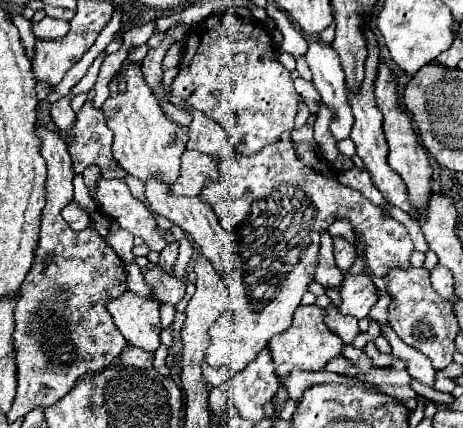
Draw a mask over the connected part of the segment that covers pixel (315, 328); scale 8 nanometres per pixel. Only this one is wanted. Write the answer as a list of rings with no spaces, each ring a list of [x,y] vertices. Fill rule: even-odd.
[[[300,305],[294,313],[292,327],[284,335],[276,335],[276,339],[268,343],[274,361],[274,373],[278,377],[286,377],[292,369],[320,371],[330,359],[340,355],[342,347],[344,347],[342,339],[328,331],[328,327],[324,325],[324,309],[320,309],[318,305]]]

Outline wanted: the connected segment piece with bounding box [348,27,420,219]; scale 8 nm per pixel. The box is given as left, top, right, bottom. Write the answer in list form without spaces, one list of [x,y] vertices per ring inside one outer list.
[[[366,27],[366,39],[368,39],[368,59],[366,59],[366,77],[364,77],[364,83],[360,87],[360,91],[356,95],[348,95],[350,103],[352,103],[352,113],[354,113],[354,127],[352,127],[352,135],[350,139],[354,141],[356,145],[356,155],[364,161],[364,167],[366,171],[370,173],[372,177],[372,183],[376,185],[376,189],[384,195],[384,199],[396,207],[400,207],[402,211],[406,211],[410,217],[414,219],[420,219],[420,211],[416,211],[416,207],[410,205],[408,201],[408,195],[406,195],[406,185],[404,181],[400,179],[400,175],[396,171],[390,169],[388,165],[388,143],[384,139],[384,133],[382,133],[382,113],[376,105],[376,99],[374,99],[374,79],[376,79],[376,71],[378,71],[378,61],[380,61],[380,49],[378,49],[378,43],[376,43],[376,37],[374,33]]]

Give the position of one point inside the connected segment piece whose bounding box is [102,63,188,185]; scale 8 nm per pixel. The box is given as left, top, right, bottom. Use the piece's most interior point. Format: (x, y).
(146, 144)

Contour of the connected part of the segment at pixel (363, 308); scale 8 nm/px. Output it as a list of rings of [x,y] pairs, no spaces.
[[[368,273],[346,275],[340,285],[342,303],[338,305],[342,315],[352,315],[356,319],[364,319],[370,307],[376,303],[376,287],[370,281]]]

